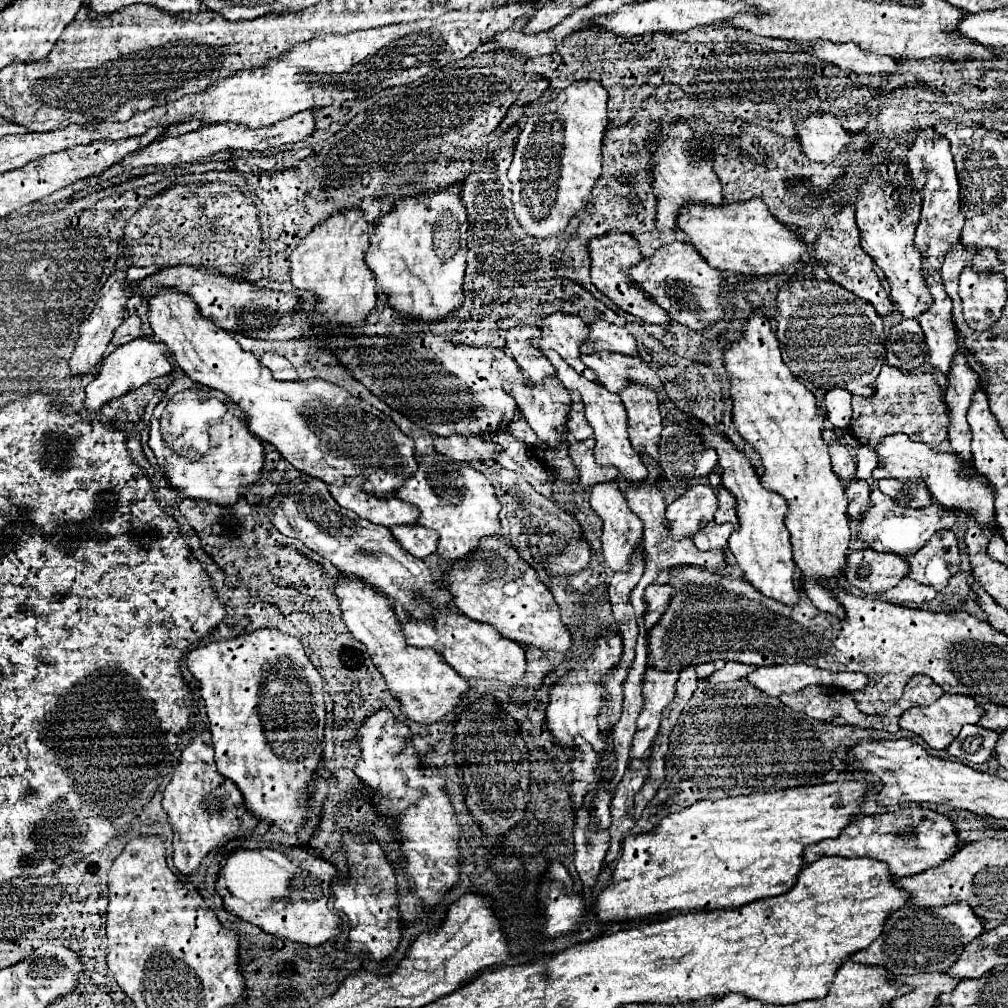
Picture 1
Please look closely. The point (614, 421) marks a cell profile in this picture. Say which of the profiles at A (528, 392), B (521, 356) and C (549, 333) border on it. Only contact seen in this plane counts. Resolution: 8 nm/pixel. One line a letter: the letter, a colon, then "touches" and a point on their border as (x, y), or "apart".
A: touches (561, 382)
B: touches (549, 361)
C: touches (568, 365)

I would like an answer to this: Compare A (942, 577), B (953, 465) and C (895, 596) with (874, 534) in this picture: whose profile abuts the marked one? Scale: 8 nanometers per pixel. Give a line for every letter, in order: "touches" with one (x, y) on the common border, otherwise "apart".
A: touches (927, 541)
B: touches (942, 505)
C: apart

